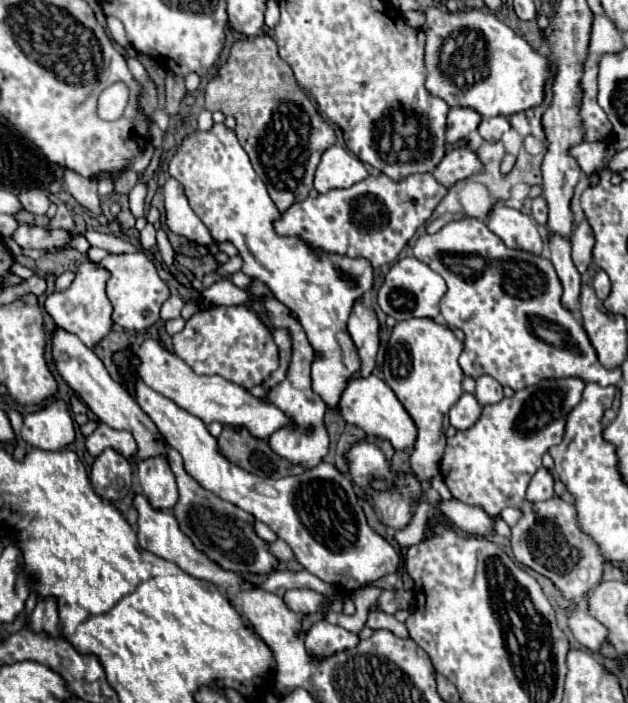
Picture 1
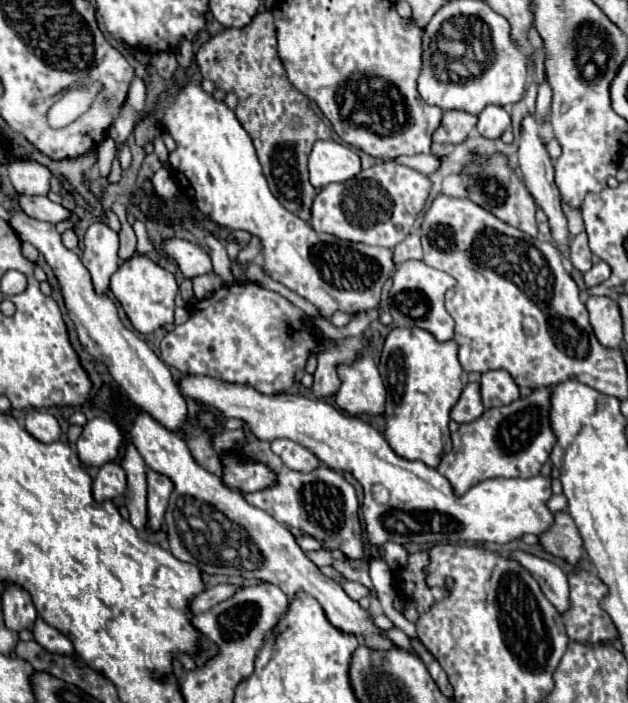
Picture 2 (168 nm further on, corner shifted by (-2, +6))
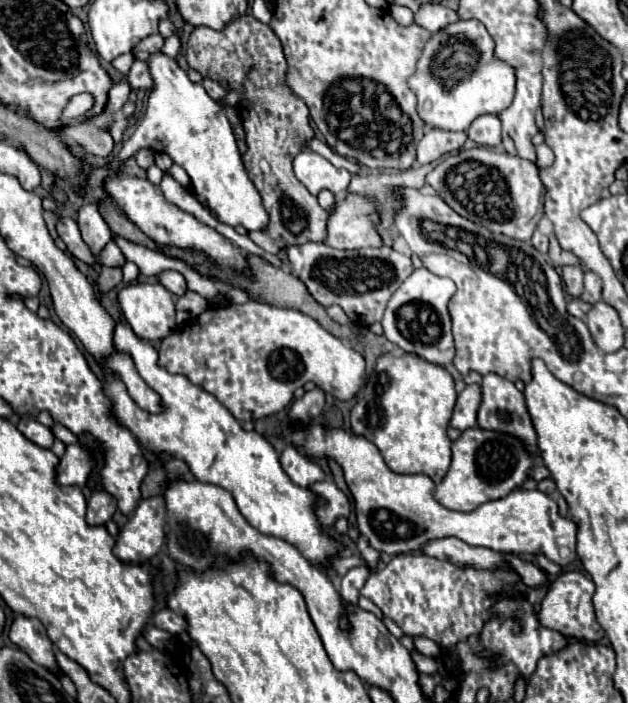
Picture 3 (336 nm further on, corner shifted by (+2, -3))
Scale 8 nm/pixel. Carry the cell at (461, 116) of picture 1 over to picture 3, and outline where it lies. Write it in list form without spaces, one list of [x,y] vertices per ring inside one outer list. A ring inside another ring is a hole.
[[[429,128],[417,146],[417,162],[419,164],[435,162],[443,154],[459,150],[465,144],[465,140],[467,140],[465,132],[445,132]]]

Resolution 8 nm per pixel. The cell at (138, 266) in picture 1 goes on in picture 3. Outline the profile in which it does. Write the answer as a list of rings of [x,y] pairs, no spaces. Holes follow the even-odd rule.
[[[129,284],[119,290],[125,320],[143,340],[163,340],[175,332],[175,304],[161,284]]]

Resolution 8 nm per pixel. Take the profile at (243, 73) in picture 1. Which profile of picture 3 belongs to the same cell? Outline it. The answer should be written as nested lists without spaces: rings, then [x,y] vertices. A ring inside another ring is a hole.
[[[251,14],[235,18],[223,30],[199,26],[189,36],[187,62],[201,76],[209,76],[223,88],[245,92],[245,100],[239,104],[247,136],[243,166],[261,196],[265,212],[269,214],[267,226],[263,230],[249,232],[249,238],[273,255],[287,246],[325,242],[329,214],[319,206],[317,196],[313,196],[295,178],[291,164],[295,154],[303,150],[303,142],[313,138],[309,108],[285,82],[287,62],[275,32]]]

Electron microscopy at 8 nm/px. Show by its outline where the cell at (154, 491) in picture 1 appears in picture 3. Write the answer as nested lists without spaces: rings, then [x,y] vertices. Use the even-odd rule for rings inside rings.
[[[149,498],[139,502],[133,516],[119,530],[113,548],[115,556],[127,564],[149,562],[165,542],[163,524],[165,524],[163,498]]]

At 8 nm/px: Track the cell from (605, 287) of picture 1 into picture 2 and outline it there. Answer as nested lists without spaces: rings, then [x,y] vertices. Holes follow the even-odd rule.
[[[601,261],[601,263],[593,265],[593,267],[585,273],[585,285],[587,285],[587,287],[595,287],[595,285],[607,281],[609,275],[611,275],[611,267],[609,267],[605,261]]]

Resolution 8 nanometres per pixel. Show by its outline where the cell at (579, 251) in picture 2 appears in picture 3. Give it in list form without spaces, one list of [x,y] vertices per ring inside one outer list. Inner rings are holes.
[[[565,266],[561,272],[565,292],[573,298],[579,298],[583,292],[583,270],[579,266]]]

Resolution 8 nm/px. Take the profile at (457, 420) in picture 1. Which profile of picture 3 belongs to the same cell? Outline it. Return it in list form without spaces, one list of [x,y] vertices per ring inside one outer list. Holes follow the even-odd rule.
[[[469,384],[457,396],[457,404],[451,416],[451,426],[457,430],[467,430],[477,426],[477,410],[481,404],[481,386]]]

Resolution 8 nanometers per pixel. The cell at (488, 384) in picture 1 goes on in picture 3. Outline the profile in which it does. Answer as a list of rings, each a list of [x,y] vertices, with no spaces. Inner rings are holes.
[[[487,374],[487,376],[483,376],[481,388],[483,388],[483,402],[481,402],[481,408],[477,412],[479,428],[501,432],[501,434],[509,434],[509,436],[517,438],[529,454],[537,456],[535,454],[537,452],[537,434],[535,434],[535,428],[531,424],[531,416],[527,412],[525,398],[515,388],[515,384],[511,380],[507,380],[507,378],[497,376],[497,374]]]

